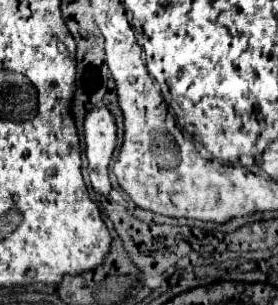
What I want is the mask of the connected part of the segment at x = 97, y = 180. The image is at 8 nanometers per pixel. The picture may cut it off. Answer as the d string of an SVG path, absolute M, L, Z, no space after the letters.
M96 107L86 115L84 121L84 137L86 137L86 157L92 189L98 195L110 193L108 179L108 163L116 149L116 125L114 117L106 107Z

